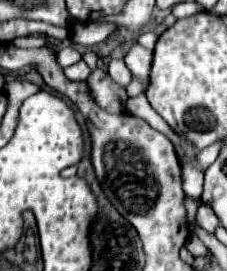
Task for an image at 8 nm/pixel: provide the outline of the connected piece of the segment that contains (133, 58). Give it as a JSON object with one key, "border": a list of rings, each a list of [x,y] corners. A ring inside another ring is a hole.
{"border":[[[133,44],[133,48],[125,56],[125,64],[131,70],[131,74],[145,78],[145,86],[149,82],[151,62],[153,62],[153,52],[147,50],[147,48],[143,48],[143,46],[139,46],[139,44]]]}

